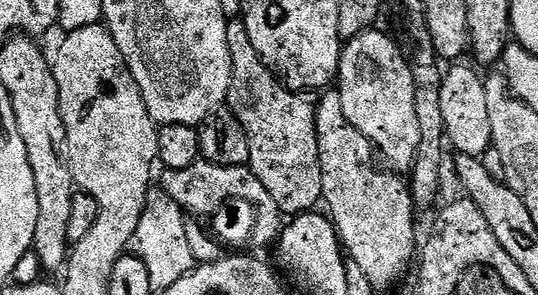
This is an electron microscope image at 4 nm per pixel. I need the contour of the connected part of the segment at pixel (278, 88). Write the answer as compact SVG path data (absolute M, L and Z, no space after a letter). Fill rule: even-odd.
M229 19L226 42L232 59L232 81L226 104L246 130L250 142L247 167L270 190L270 198L278 202L281 213L289 212L292 218L311 213L315 209L312 207L324 198L316 133L317 97L311 91L293 92L264 65L258 50L254 50L254 42L250 42L243 19Z

